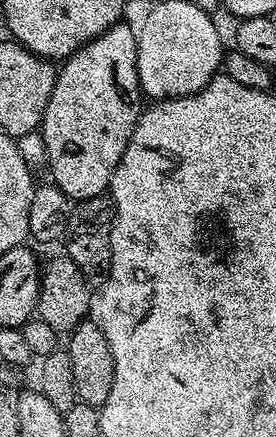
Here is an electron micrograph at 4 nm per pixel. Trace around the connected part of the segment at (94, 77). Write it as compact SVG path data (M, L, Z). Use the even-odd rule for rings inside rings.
M123 21L116 23L114 27L98 35L96 39L91 39L80 51L75 51L65 60L62 66L58 68L55 76L55 84L53 85L53 93L49 97L49 105L45 109L45 117L41 124L41 130L43 140L45 141L45 149L47 150L46 170L48 172L51 171L52 176L50 175L50 178L53 180L55 186L62 189L72 201L92 199L93 197L104 194L110 188L113 173L125 153L125 145L129 145L129 137L133 133L135 123L141 114L141 106L139 107L141 92L139 89L139 74L137 73L137 35L132 28L130 31L125 24L126 22Z

